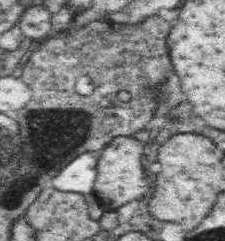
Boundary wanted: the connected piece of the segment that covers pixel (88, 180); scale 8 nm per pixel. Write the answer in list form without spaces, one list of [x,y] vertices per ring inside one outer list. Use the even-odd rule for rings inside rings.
[[[101,149],[79,153],[53,177],[50,183],[60,191],[84,196],[84,200],[88,203],[90,217],[97,222],[104,213],[98,205],[93,190],[98,177],[100,153]]]

